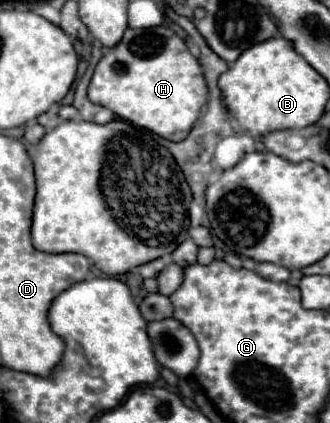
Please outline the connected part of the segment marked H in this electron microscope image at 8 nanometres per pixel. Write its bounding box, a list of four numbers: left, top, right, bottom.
[89,25,207,141]

